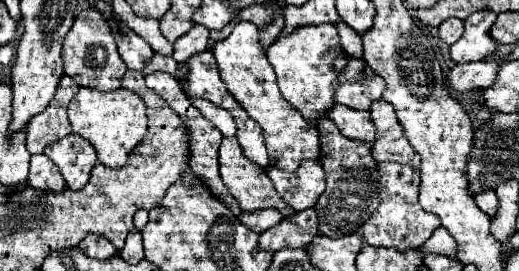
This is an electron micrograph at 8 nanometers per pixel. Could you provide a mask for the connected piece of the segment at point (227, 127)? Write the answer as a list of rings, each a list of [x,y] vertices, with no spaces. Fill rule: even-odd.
[[[191,98],[191,102],[199,108],[199,112],[201,112],[223,136],[235,136],[237,126],[235,126],[233,116],[229,116],[229,112],[217,108],[215,104],[211,104],[211,102],[207,102],[207,100],[195,100],[195,98]]]

